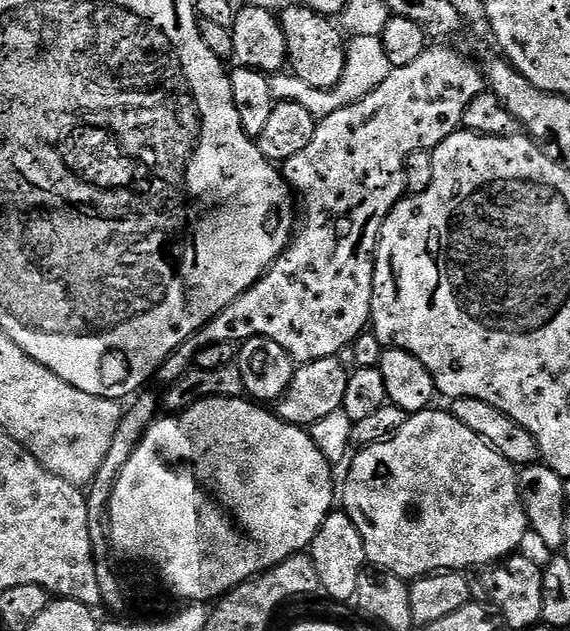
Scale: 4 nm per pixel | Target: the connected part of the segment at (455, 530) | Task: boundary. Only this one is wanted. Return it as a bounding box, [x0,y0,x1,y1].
[339,406,530,582]

